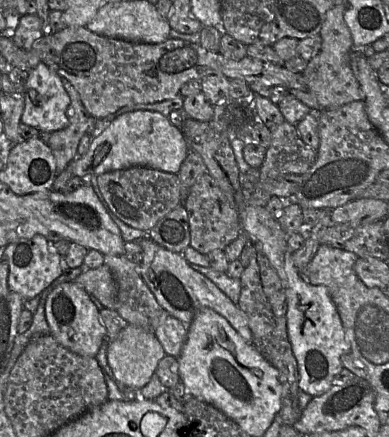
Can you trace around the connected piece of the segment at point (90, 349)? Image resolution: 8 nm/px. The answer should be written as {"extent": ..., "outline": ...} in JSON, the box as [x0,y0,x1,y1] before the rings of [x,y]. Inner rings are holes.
{"extent":[45,281,107,357],"outline":[[[73,281],[53,284],[46,299],[45,311],[50,334],[59,344],[78,355],[96,357],[107,331],[100,310],[83,287]]]}

